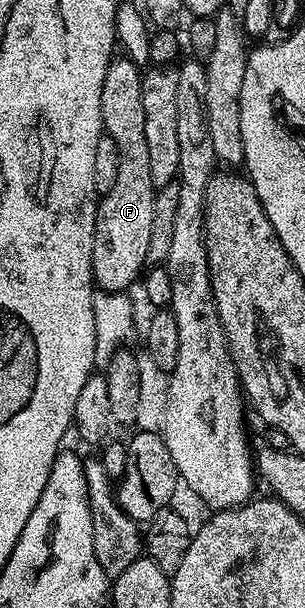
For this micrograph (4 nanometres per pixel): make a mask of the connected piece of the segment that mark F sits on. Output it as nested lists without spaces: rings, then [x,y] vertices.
[[[125,54],[111,59],[104,74],[104,90],[100,90],[102,126],[105,135],[116,142],[120,150],[120,170],[116,170],[116,182],[98,201],[96,226],[93,230],[92,264],[95,285],[106,292],[123,292],[141,277],[142,266],[147,263],[148,242],[151,241],[152,206],[156,189],[151,177],[151,164],[148,162],[147,139],[144,138],[144,109],[141,94],[143,73]]]

